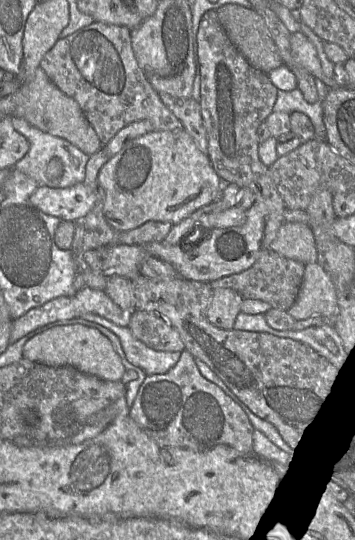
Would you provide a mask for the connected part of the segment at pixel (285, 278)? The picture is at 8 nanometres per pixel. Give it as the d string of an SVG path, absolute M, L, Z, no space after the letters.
M261 248L256 261L250 268L209 283L213 290L231 288L237 291L243 299L262 300L269 303L272 308L287 311L298 296L304 271L303 263L281 256L271 249Z

